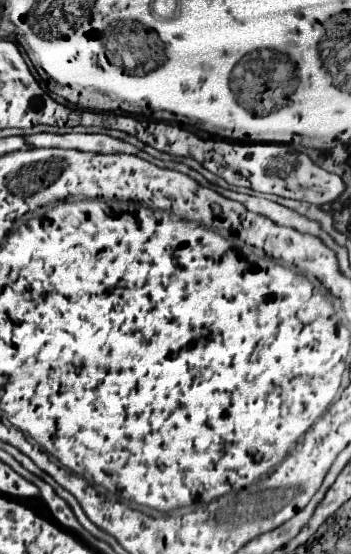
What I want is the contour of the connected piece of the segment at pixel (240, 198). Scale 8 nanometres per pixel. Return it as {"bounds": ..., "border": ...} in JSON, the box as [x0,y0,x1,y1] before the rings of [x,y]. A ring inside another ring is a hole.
{"bounds":[215,186,332,238],"border":[[[215,186],[215,190],[227,198],[233,198],[241,204],[245,204],[247,208],[251,208],[253,212],[259,212],[267,218],[271,218],[273,222],[281,224],[281,226],[289,226],[289,228],[295,228],[299,232],[309,232],[309,234],[315,234],[315,236],[321,238],[332,238],[323,228],[319,222],[315,220],[309,220],[305,218],[303,214],[287,208],[287,206],[281,206],[277,202],[271,202],[271,200],[265,200],[265,198],[259,198],[259,196],[249,196],[249,194],[239,194],[239,192],[231,192],[231,190],[225,190],[225,188],[219,188]]]}

